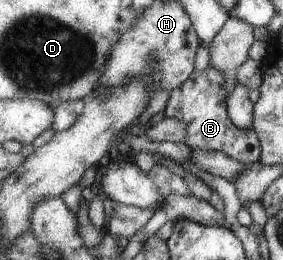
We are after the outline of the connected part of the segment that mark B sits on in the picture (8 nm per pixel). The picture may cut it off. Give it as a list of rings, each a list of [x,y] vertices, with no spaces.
[[[215,67],[193,73],[190,80],[170,92],[165,118],[177,119],[187,125],[185,143],[193,151],[211,151],[228,154],[247,165],[260,162],[259,135],[251,129],[241,129],[232,122],[227,107],[228,91],[224,87],[224,76]]]

